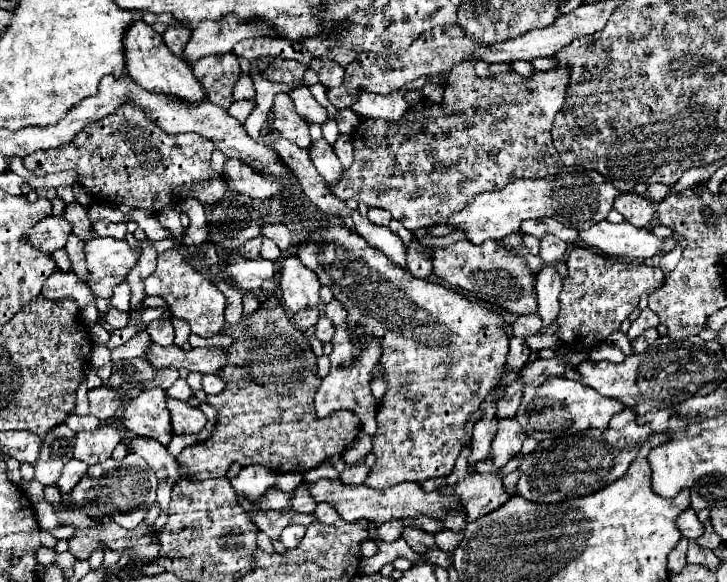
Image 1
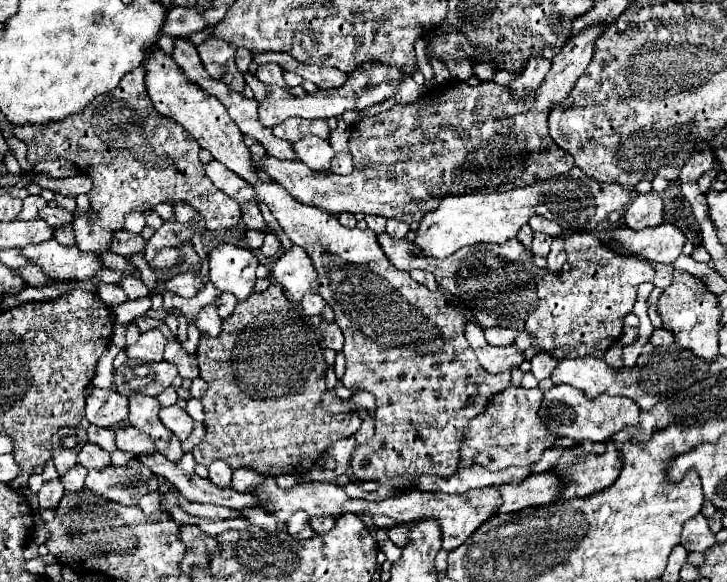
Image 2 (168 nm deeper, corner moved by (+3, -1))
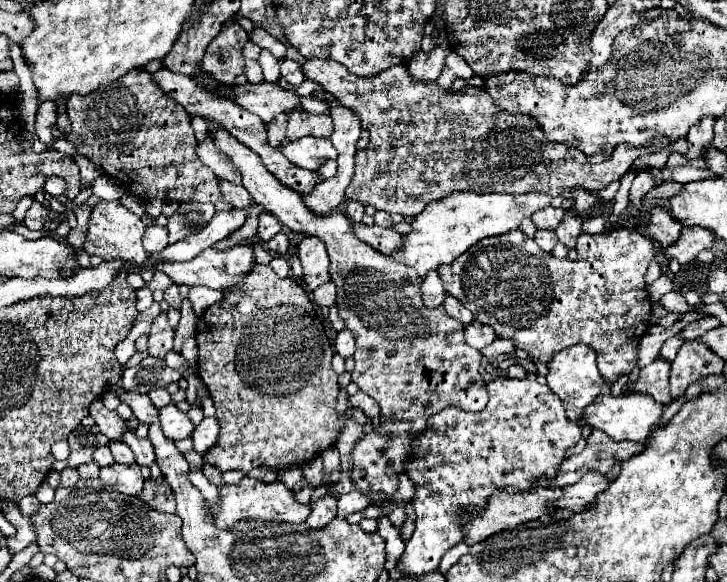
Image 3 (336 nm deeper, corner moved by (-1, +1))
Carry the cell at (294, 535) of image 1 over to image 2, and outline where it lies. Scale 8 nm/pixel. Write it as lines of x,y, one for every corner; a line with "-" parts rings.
298,511
296,515
292,515
292,519
290,519
286,529
296,539
310,539
310,537
314,537
314,529
310,527
310,515
304,513
304,511

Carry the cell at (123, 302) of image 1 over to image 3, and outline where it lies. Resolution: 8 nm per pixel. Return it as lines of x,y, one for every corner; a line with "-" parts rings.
156,273
154,275
154,279
150,281
150,283
146,283
148,285
148,289
152,289
152,291
156,291
156,289
166,289
168,285
172,285
172,279
168,277
168,275
164,275
164,273

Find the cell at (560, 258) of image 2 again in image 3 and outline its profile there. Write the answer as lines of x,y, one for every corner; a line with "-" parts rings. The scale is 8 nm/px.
564,215
562,223
556,227
556,235
558,235
558,241
564,243
568,249
572,249
576,245
576,237
582,233
582,221
580,217
574,217
574,215

